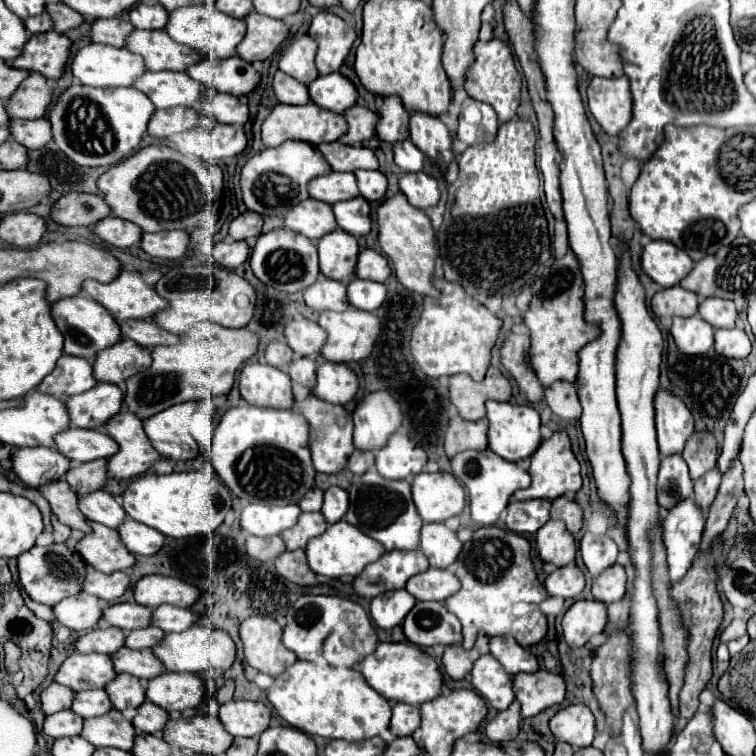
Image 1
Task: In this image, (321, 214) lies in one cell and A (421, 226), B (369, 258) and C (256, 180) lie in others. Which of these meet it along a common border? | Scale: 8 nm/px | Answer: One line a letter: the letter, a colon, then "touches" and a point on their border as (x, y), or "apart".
A: apart
B: apart
C: touches (293, 206)

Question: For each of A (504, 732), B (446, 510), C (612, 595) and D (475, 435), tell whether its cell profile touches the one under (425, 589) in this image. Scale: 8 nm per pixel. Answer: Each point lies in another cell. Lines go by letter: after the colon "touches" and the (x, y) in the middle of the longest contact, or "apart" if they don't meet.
A: apart
B: apart
C: apart
D: apart

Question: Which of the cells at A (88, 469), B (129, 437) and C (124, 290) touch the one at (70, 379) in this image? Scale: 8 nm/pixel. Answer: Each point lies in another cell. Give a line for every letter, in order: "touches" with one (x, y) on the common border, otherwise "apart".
A: apart
B: apart
C: apart

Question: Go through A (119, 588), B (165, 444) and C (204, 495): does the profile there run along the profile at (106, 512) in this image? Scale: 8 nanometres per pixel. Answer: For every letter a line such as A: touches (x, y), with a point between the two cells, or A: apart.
A: apart
B: apart
C: touches (122, 507)

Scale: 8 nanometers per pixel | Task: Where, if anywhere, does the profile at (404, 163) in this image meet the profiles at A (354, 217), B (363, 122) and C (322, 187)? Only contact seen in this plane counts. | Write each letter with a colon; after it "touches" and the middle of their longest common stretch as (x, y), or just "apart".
A: apart
B: apart
C: apart

